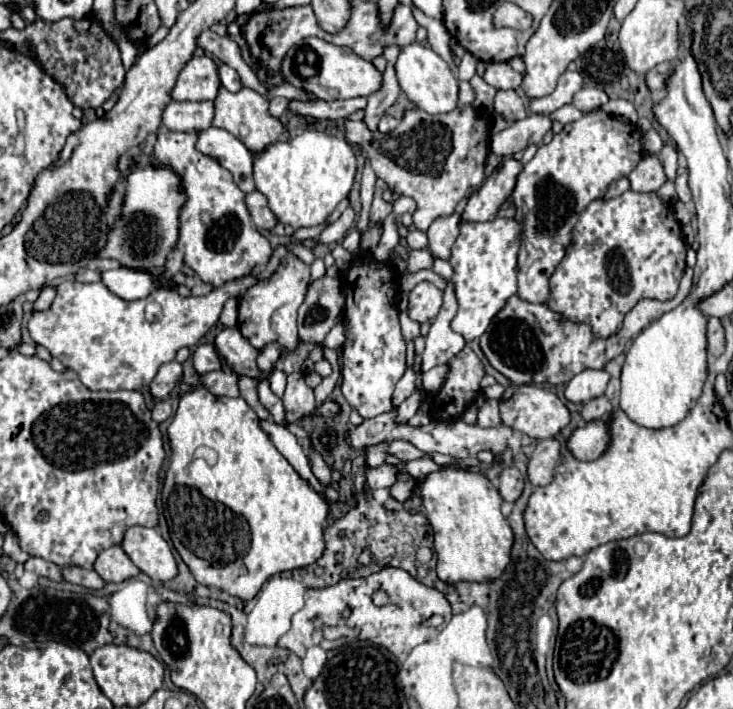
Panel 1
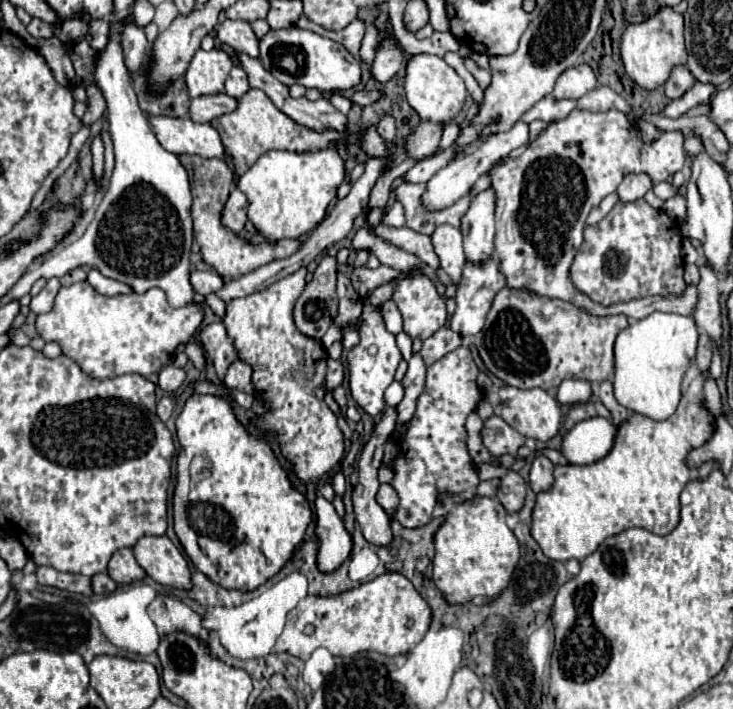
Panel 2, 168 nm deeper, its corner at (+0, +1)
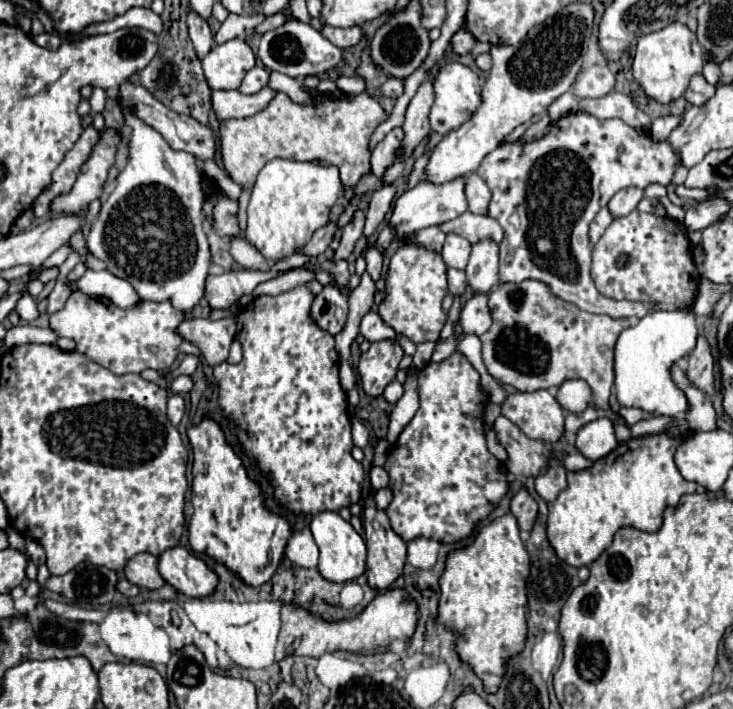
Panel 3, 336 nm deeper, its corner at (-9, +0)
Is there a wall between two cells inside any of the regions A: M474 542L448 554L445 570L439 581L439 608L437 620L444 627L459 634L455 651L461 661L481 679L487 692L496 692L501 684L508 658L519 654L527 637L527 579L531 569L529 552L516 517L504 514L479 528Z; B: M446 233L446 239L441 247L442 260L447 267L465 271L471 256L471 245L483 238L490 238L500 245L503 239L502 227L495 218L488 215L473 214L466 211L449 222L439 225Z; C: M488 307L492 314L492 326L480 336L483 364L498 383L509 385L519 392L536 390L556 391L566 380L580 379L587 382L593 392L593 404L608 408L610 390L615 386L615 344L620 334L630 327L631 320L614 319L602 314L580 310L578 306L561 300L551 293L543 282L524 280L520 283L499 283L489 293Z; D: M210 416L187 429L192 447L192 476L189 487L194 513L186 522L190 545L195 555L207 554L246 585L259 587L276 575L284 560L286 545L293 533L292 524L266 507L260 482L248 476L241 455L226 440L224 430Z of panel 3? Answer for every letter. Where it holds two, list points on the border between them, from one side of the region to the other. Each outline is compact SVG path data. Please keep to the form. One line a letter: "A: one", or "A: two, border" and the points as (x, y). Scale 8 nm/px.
A: one
B: two, border (446, 234), (448, 232), (455, 232), (470, 245)
C: one
D: one

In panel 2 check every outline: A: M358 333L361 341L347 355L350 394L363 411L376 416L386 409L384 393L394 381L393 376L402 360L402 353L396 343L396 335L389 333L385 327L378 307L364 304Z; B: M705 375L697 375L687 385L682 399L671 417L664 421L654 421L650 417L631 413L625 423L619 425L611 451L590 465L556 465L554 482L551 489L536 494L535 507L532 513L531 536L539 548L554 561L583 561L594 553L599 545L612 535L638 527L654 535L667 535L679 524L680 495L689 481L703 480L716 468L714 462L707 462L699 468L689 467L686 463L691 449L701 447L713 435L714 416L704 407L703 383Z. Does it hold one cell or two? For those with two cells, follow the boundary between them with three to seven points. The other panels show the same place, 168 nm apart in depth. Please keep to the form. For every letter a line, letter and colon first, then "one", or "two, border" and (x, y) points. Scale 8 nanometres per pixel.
A: one
B: one

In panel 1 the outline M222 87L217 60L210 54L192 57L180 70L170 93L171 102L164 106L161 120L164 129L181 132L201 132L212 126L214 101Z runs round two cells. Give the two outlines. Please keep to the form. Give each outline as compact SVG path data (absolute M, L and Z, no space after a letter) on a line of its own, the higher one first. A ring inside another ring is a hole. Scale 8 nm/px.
M206 54L192 57L185 63L170 96L175 101L215 101L220 87L217 60Z
M171 99L164 106L161 120L164 129L201 132L212 126L214 101L188 102Z

